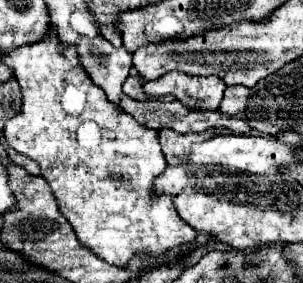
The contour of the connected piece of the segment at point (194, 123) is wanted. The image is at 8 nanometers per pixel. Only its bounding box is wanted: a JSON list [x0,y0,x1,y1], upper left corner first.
[121,94,251,134]

